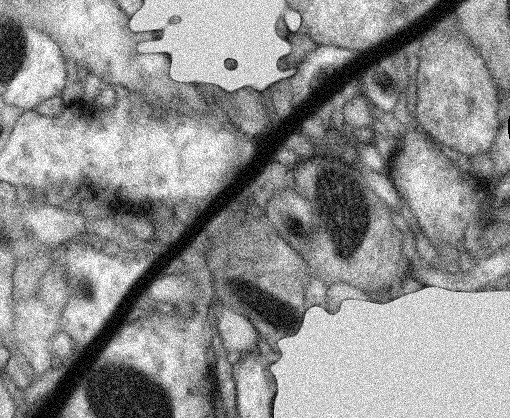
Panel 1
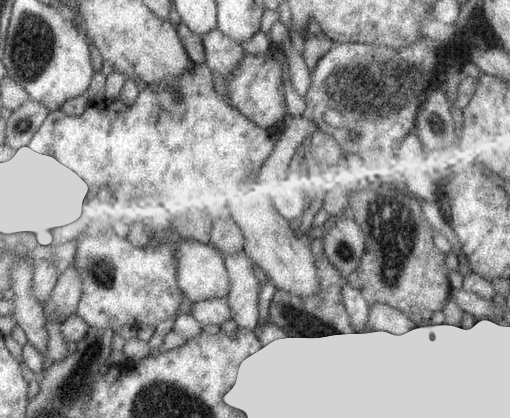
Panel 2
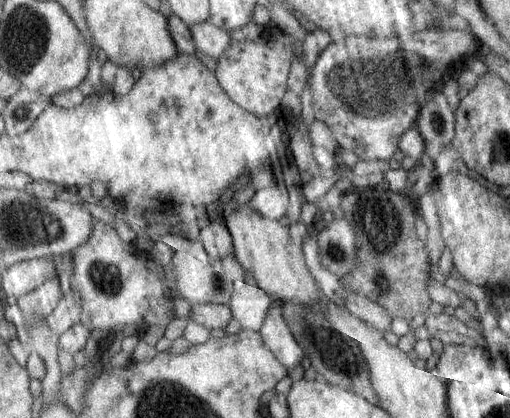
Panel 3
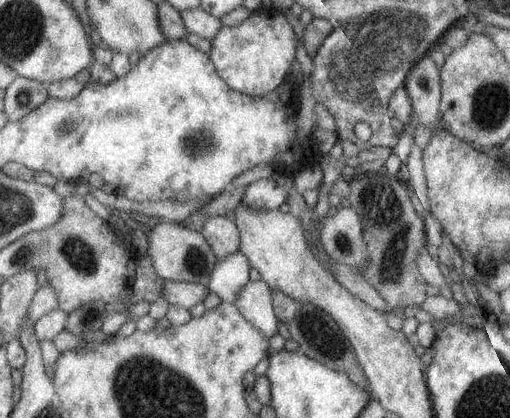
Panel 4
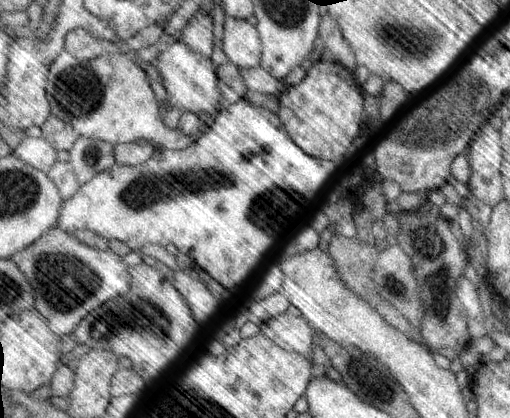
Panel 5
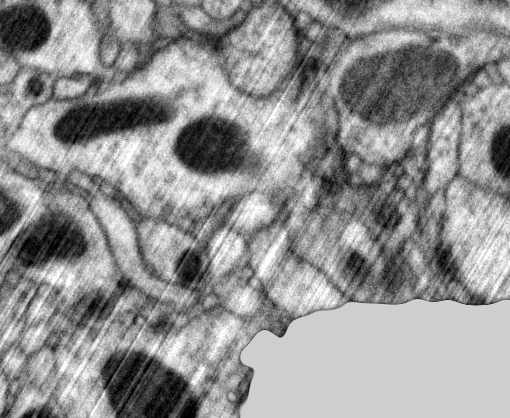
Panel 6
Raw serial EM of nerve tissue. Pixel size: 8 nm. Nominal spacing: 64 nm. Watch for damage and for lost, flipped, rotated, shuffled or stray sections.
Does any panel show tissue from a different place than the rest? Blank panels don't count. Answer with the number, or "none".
none

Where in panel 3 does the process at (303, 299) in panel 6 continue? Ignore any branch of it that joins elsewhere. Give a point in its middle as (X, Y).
(409, 390)

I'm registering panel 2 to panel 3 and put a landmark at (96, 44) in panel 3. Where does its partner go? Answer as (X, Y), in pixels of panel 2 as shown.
(101, 50)

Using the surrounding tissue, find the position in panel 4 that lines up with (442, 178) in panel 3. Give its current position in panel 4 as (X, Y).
(426, 137)

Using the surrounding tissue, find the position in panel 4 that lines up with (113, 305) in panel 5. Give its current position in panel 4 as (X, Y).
(36, 233)

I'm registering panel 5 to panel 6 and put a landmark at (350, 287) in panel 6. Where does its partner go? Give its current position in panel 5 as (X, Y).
(396, 316)

